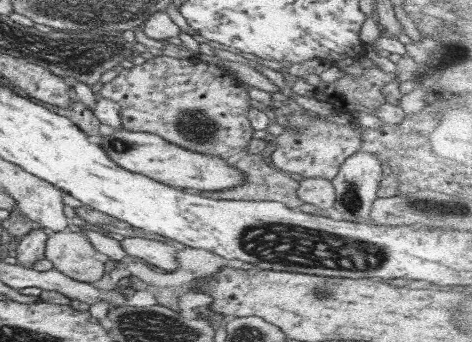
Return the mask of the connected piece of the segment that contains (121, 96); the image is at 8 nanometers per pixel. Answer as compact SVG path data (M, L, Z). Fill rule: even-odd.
M176 36L173 43L165 42L158 57L152 56L141 65L131 68L119 67L113 79L95 87L94 95L117 103L123 130L152 133L183 149L213 157L226 158L239 151L246 151L247 142L254 131L247 119L250 107L246 86L232 75L225 75L221 67L205 63L203 57L205 55L197 51L197 45L191 39L182 43Z

